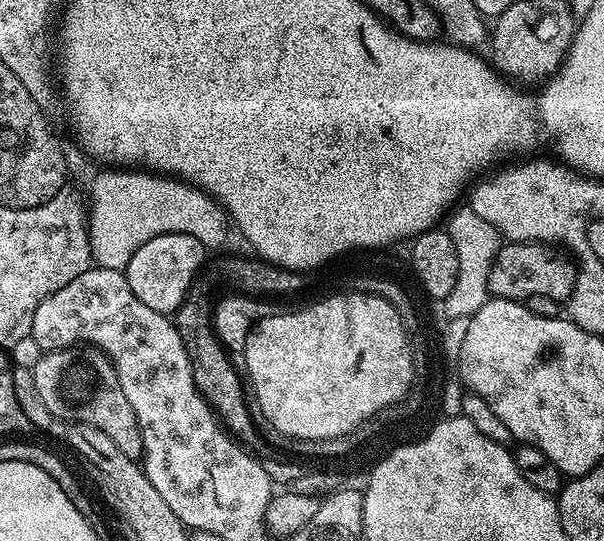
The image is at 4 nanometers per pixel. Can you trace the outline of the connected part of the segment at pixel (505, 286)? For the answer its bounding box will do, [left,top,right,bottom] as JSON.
[489,241,577,303]

